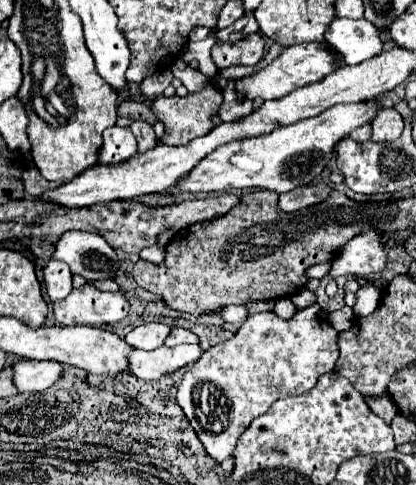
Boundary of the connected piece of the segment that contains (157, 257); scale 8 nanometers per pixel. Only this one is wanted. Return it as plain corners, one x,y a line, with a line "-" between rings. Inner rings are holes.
158,246
144,248
144,250
140,252
140,258
142,258
142,260
154,262
154,264
162,264
162,262
164,262
164,256
166,256
166,252
164,252
164,250
160,250

